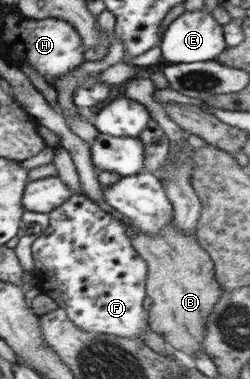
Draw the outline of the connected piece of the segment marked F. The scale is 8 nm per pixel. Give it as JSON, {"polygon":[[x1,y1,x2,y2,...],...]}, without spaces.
{"polygon":[[82,193,72,194,48,215,48,227,31,245,33,263,37,270,34,275,41,291,49,295,59,308,66,310,68,318,84,331,144,341,144,331,149,326,148,311,142,306,147,295,145,285,148,265,132,246,125,224,108,211,102,211]]}

